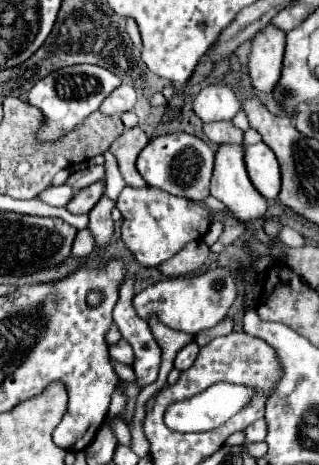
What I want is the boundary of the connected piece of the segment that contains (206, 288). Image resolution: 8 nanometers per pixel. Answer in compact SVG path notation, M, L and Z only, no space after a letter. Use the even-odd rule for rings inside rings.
M211 269L205 273L197 273L197 277L177 277L159 281L149 285L145 291L137 293L133 299L133 307L141 319L149 319L149 315L157 315L169 329L183 331L195 335L203 329L211 329L221 319L227 317L229 307L237 297L237 277L229 269Z

